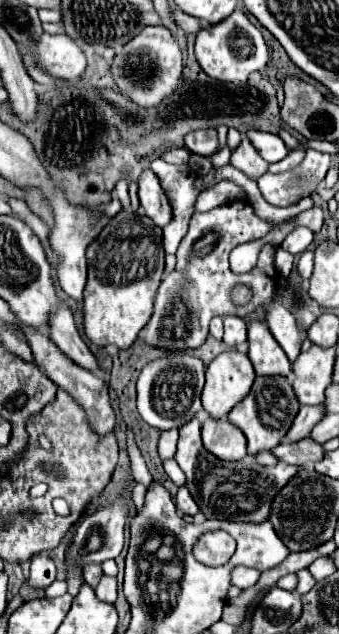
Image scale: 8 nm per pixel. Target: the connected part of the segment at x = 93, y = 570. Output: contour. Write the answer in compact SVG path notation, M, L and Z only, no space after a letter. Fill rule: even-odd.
M89 564L89 566L85 566L85 582L91 586L91 588L95 588L97 584L99 584L99 578L103 576L103 570L101 570L101 566L97 566L97 564Z

